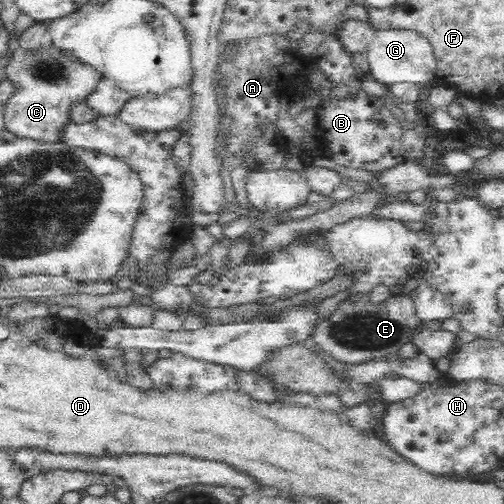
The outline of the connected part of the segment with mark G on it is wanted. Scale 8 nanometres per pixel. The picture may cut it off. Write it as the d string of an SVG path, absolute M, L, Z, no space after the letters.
M411 28L402 30L388 29L377 31L374 40L368 46L368 76L380 84L392 87L402 82L414 85L436 81L434 53L431 44L420 33Z

